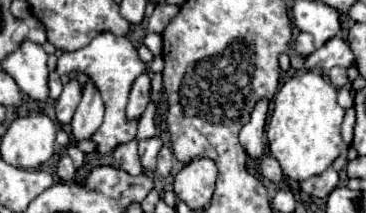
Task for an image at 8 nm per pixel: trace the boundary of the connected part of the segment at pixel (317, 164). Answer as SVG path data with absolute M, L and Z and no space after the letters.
M301 71L285 81L273 99L273 113L267 125L267 143L271 155L279 161L285 177L303 181L323 173L343 151L347 143L341 137L343 107L337 103L337 89L319 73Z

